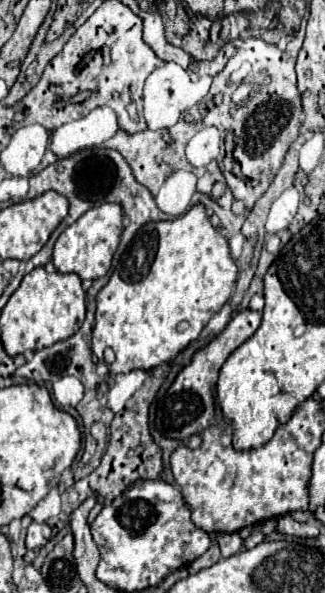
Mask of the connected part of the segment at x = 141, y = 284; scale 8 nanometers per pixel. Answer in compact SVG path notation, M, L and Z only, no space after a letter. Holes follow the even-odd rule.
M194 205L178 219L144 225L132 239L130 247L124 251L110 281L98 293L96 323L92 333L94 355L98 357L98 361L102 361L105 349L114 351L114 363L108 365L110 375L130 373L134 369L152 371L164 363L170 363L184 347L188 347L190 341L198 339L206 323L230 299L236 287L236 277L238 269L230 259L228 241L218 233L218 229L212 227L202 205ZM180 321L188 321L186 331L176 329Z

